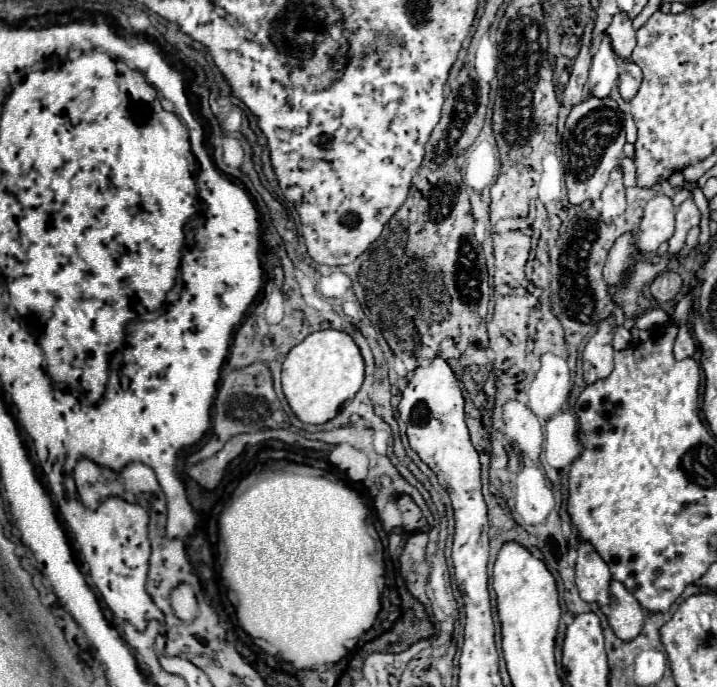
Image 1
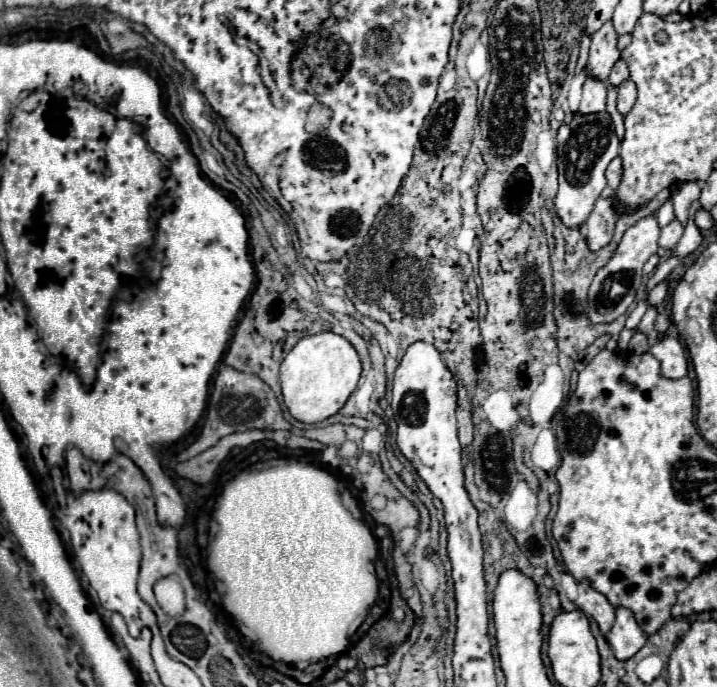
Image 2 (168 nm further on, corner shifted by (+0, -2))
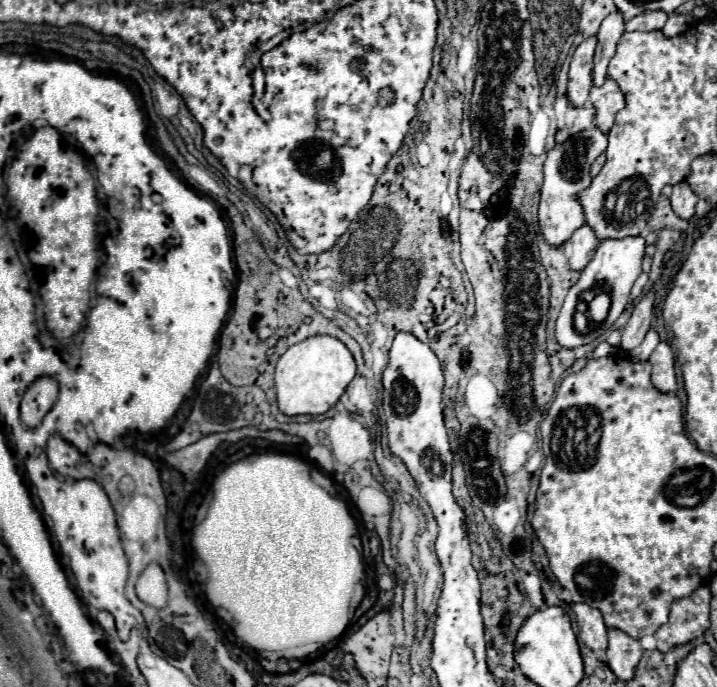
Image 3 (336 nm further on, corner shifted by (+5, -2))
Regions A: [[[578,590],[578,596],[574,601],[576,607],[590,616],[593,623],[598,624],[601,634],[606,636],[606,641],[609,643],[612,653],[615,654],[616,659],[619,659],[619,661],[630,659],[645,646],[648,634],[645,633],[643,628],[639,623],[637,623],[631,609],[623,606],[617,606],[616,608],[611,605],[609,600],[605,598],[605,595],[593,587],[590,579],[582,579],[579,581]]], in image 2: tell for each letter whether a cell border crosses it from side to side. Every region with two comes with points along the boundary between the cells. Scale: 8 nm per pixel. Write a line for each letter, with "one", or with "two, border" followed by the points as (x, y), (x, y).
A: two, border (616, 608), (614, 620), (605, 635)

